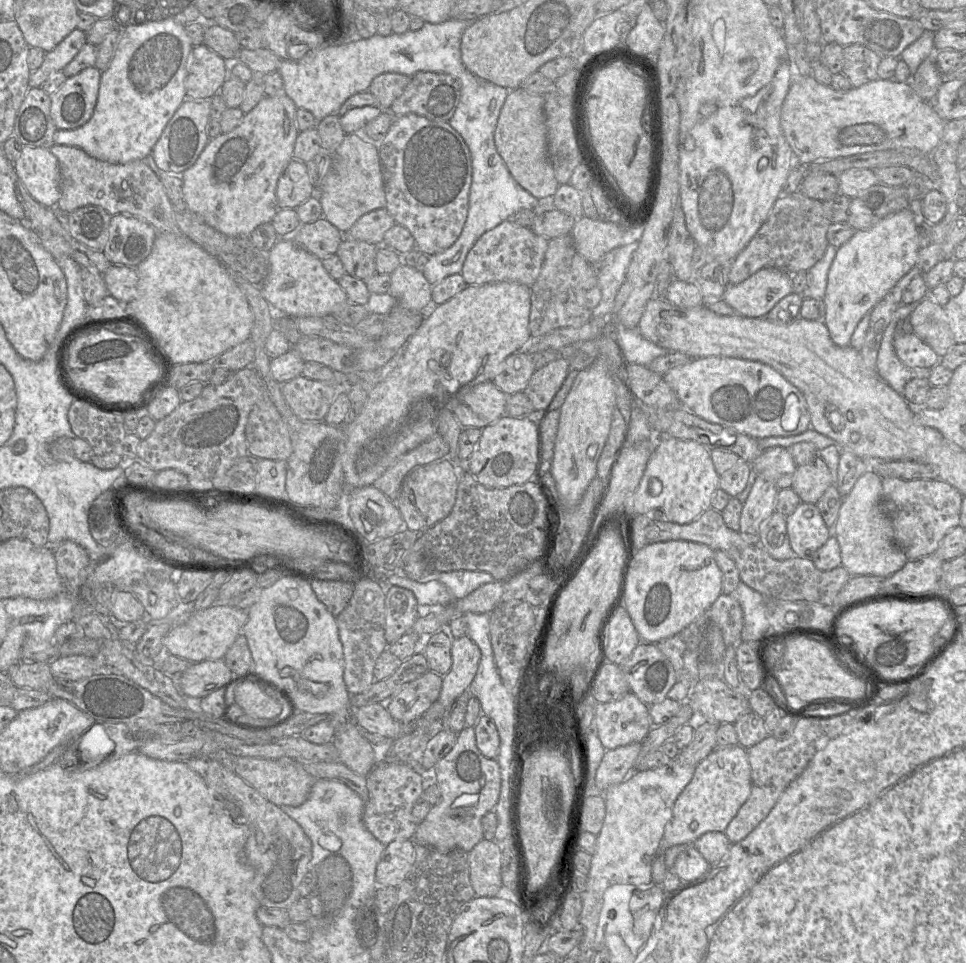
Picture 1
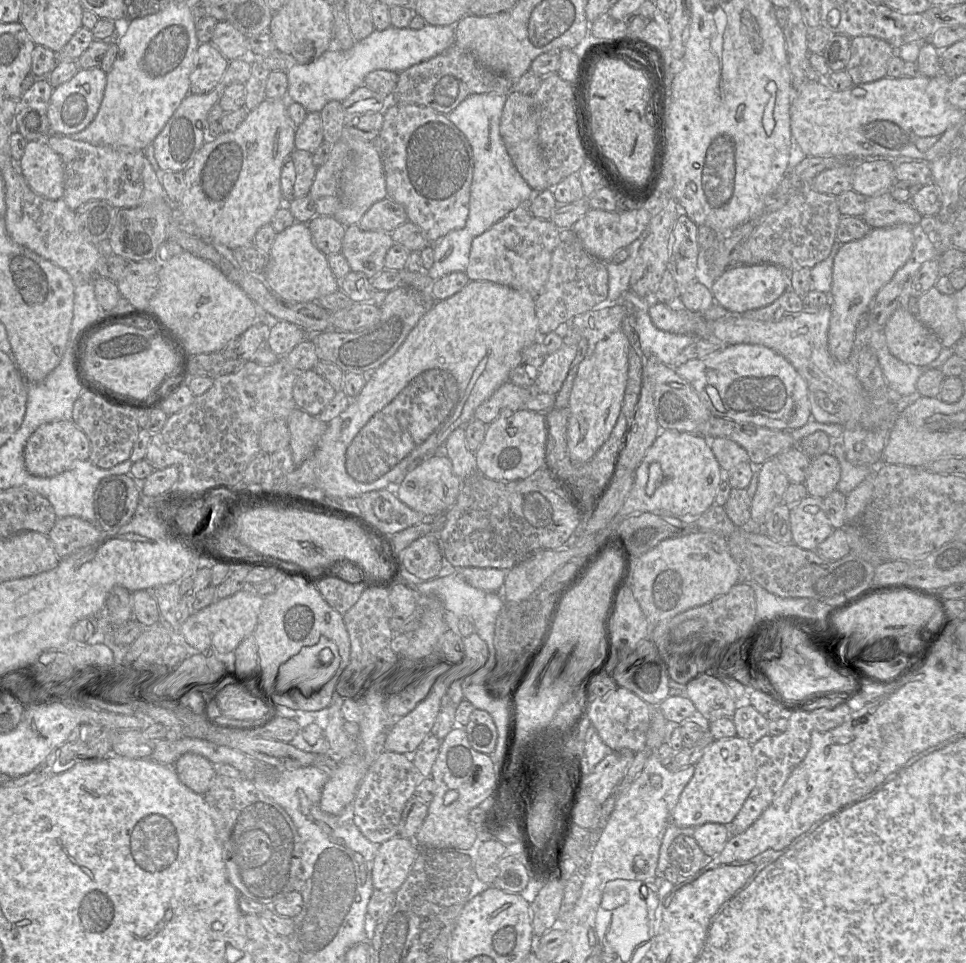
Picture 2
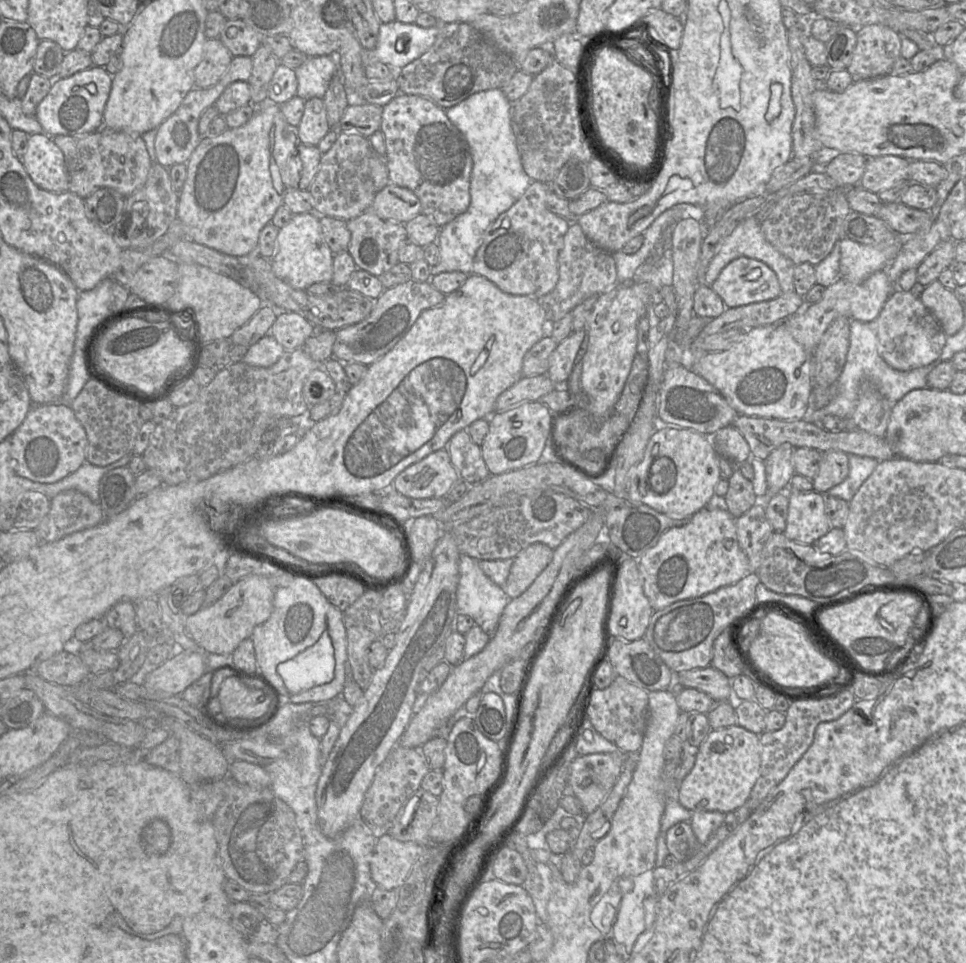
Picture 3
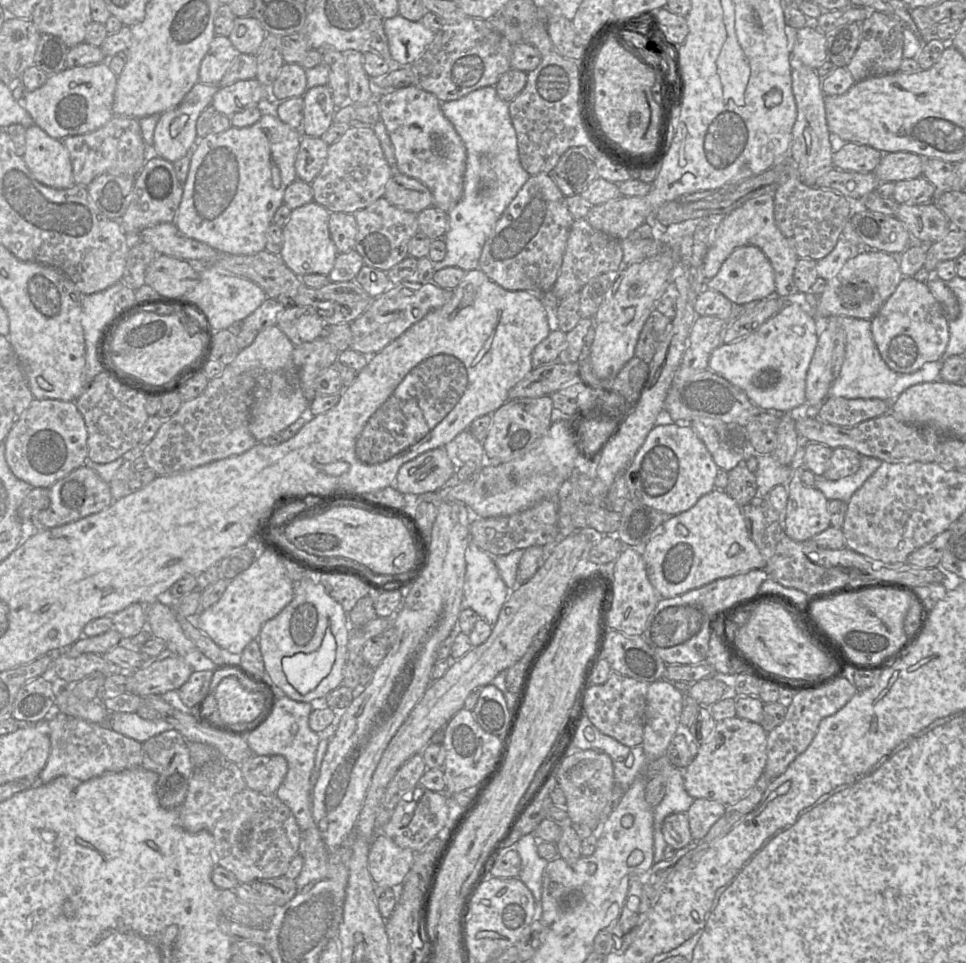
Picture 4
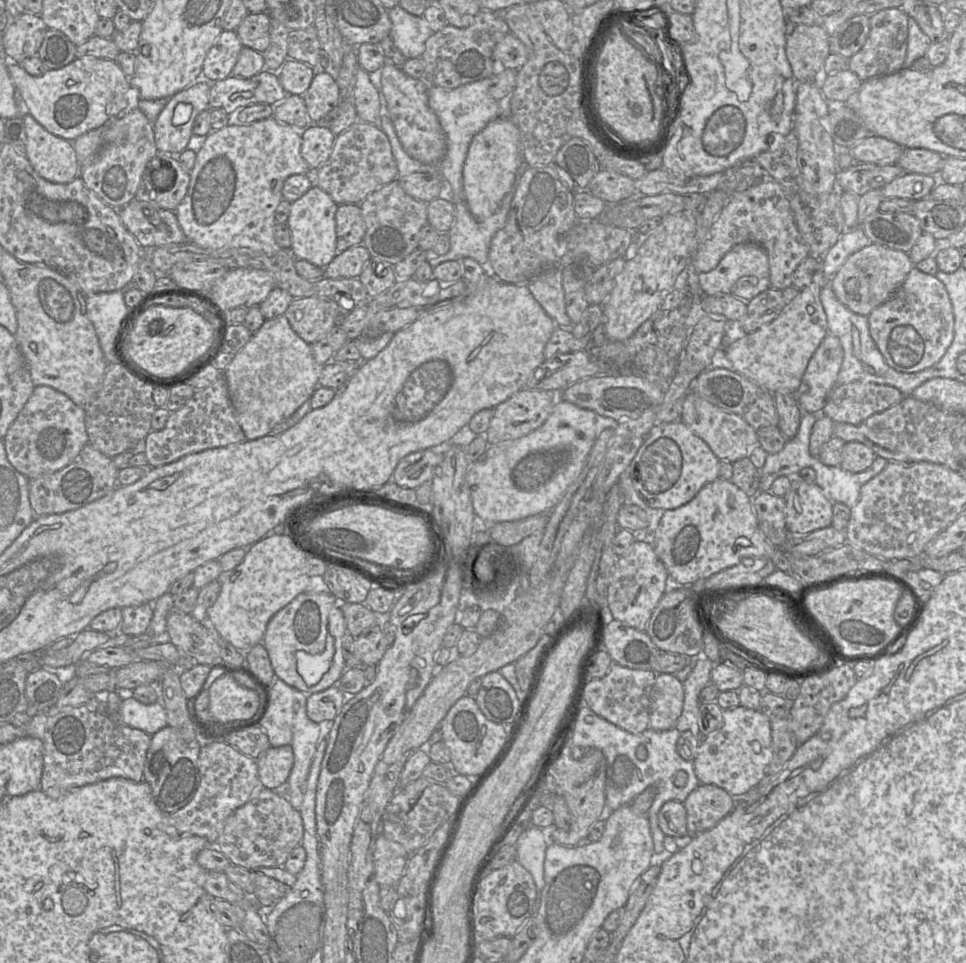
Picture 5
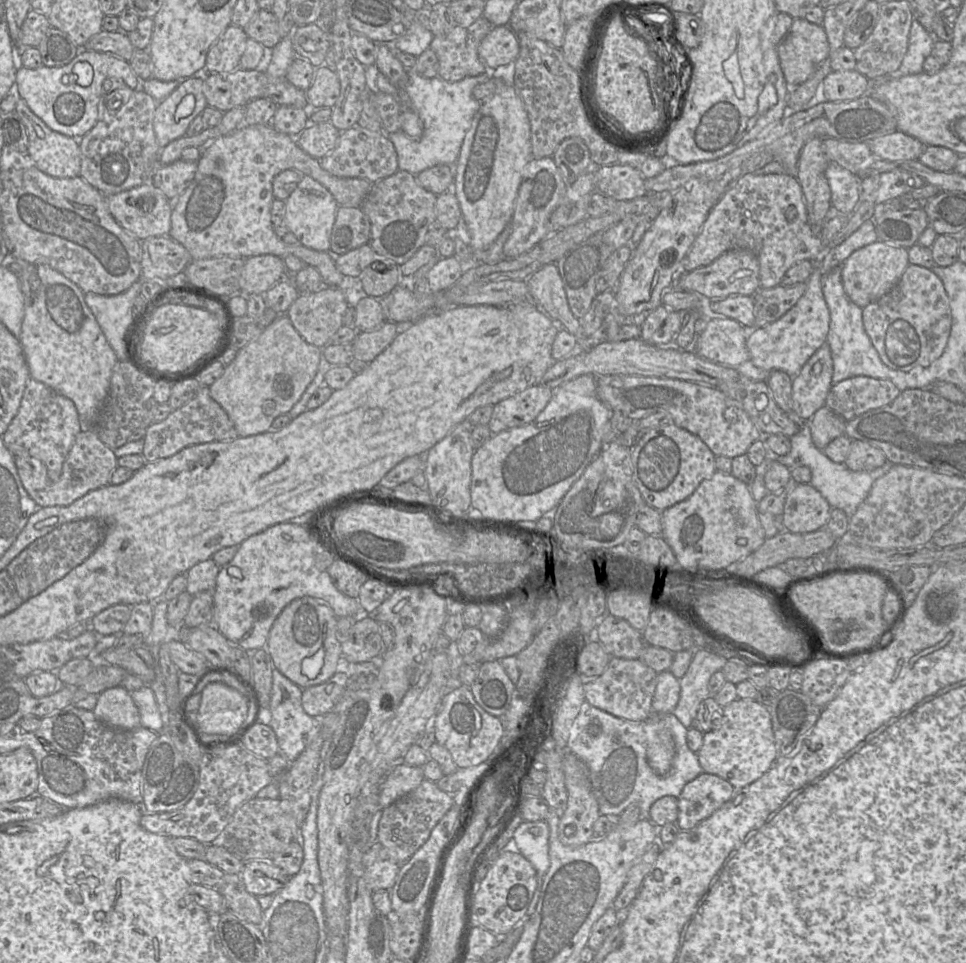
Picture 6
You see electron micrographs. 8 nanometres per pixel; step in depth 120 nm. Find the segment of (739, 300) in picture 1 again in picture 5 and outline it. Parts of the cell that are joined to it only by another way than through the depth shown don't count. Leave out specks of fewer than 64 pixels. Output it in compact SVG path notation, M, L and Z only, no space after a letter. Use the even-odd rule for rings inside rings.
M753 242L733 246L711 271L699 273L699 285L705 296L731 295L746 303L770 288L769 263L765 249Z

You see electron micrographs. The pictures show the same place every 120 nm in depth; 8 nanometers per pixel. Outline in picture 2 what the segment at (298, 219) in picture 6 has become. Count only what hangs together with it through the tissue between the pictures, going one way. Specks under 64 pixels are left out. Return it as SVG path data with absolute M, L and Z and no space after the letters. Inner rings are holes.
M297 221L277 233L268 253L263 279L273 291L290 302L316 302L340 289L340 281L332 273L328 257L314 244L307 223Z

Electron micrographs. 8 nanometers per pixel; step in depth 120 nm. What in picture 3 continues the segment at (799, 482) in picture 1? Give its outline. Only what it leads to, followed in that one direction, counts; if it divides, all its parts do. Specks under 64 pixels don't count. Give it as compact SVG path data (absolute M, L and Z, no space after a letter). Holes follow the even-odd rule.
M840 450L822 453L819 470L812 479L813 490L826 494L829 489L843 482L849 474L848 455Z

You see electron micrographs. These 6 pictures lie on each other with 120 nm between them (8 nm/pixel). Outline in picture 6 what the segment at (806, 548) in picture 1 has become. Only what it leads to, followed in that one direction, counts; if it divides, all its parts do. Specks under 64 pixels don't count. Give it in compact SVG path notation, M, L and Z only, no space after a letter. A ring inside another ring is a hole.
M797 483L784 504L784 526L792 533L810 533L825 528L832 507L810 483Z

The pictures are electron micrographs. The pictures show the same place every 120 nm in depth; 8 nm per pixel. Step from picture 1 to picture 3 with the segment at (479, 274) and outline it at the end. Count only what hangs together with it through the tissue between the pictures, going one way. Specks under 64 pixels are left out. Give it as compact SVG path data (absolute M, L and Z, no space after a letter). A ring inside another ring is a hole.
M532 181L519 200L487 228L474 258L473 274L487 278L500 290L512 295L540 299L555 288L559 279L558 257L564 246L564 237L571 222L547 208L548 191L548 184Z

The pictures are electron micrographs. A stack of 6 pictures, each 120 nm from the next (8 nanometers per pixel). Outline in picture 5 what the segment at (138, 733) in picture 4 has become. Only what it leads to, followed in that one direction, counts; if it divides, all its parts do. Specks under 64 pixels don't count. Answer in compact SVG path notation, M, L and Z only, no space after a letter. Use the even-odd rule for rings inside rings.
M133 692L125 693L118 713L113 717L122 724L142 730L150 736L168 726L166 711L161 702L143 704L133 697Z

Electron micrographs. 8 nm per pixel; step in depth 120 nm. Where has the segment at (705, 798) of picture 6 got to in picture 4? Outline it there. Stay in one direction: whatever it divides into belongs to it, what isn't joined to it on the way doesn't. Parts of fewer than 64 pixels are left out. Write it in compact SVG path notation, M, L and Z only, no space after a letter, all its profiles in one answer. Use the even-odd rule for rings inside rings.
M695 799L686 812L693 840L702 839L724 815L726 805L708 799Z

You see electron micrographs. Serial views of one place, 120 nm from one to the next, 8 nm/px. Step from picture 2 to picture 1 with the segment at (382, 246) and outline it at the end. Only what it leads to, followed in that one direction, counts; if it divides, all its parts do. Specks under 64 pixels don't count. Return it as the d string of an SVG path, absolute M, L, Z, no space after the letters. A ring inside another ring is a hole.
M344 237L336 255L342 261L347 274L367 280L377 273L375 259L379 247L378 245Z

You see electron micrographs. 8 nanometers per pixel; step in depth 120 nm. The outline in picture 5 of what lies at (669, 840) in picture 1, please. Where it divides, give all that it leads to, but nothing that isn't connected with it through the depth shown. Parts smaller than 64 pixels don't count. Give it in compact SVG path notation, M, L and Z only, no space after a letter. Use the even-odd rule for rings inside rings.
M739 705L723 710L723 725L701 737L698 754L693 760L700 784L712 784L733 797L741 797L755 788L772 758L771 720L760 710Z

